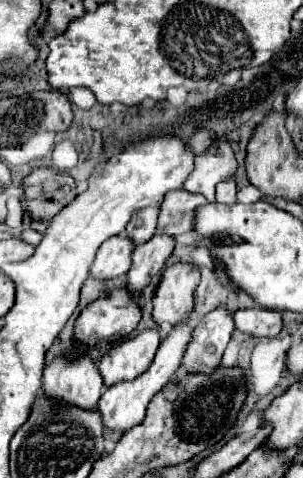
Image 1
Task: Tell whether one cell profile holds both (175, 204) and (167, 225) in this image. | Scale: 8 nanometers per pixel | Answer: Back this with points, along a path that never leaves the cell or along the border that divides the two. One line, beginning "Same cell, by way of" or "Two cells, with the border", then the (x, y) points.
Same cell, by way of (176, 216)

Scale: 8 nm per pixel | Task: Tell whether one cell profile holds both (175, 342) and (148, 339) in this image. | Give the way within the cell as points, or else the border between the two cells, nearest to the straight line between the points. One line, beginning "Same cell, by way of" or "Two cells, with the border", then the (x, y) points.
Two cells, with the border (105, 388), (116, 386), (119, 382), (130, 382), (135, 378), (140, 378), (153, 363), (161, 339)

